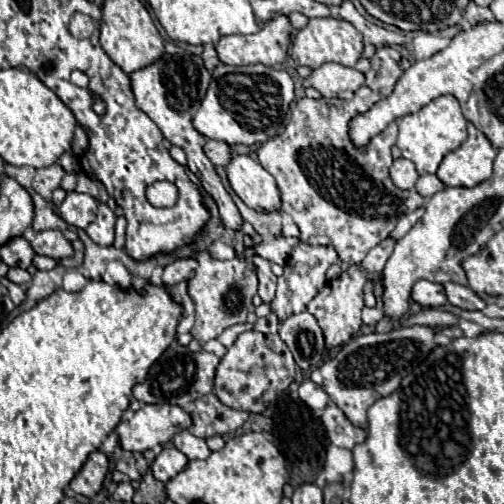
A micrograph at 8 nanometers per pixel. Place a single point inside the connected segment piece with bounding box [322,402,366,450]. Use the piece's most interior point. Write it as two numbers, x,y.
340,430

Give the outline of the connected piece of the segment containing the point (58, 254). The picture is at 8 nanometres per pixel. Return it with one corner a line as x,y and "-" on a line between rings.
42,230
42,232
36,232
34,238
30,240
30,244
32,244
32,248
34,248
36,254
50,256
54,260
72,256
72,246
62,236
60,230

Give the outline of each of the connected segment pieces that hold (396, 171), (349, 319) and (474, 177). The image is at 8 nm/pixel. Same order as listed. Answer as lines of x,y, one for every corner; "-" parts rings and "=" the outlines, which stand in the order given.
398,158
398,160
394,160
394,164
390,168
390,178
398,188
412,190
416,180
418,180
418,172
416,172
416,168
414,168
414,164
410,160
=
388,236
378,246
374,246
360,264
352,264
346,272
340,274
340,278
328,281
326,286
310,300
308,312
318,320
320,328
324,330
324,338
326,338
328,348
336,348
360,332
360,328
362,328
360,314
364,308
364,282
368,282
368,280
372,280
372,282
380,280
382,282
384,264
392,256
394,244
396,244
396,240
392,236
=
468,124
466,142
444,156
438,178
446,186
476,186
492,176
492,162
496,158
496,148
474,124

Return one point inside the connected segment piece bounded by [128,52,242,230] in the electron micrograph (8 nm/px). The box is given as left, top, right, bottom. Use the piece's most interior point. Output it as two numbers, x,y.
169,90

